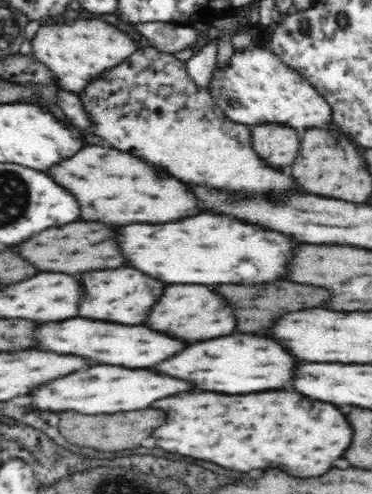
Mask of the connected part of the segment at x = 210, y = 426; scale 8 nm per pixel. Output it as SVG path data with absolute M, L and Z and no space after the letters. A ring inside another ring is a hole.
M203 392L157 400L153 406L167 412L167 424L153 432L159 448L199 460L209 460L239 472L251 472L255 468L279 468L299 478L319 478L325 474L325 470L335 468L335 462L345 456L345 446L349 446L349 422L345 422L345 414L333 404L311 402L311 398L301 398L301 394L295 396L295 392L259 392L245 396Z

